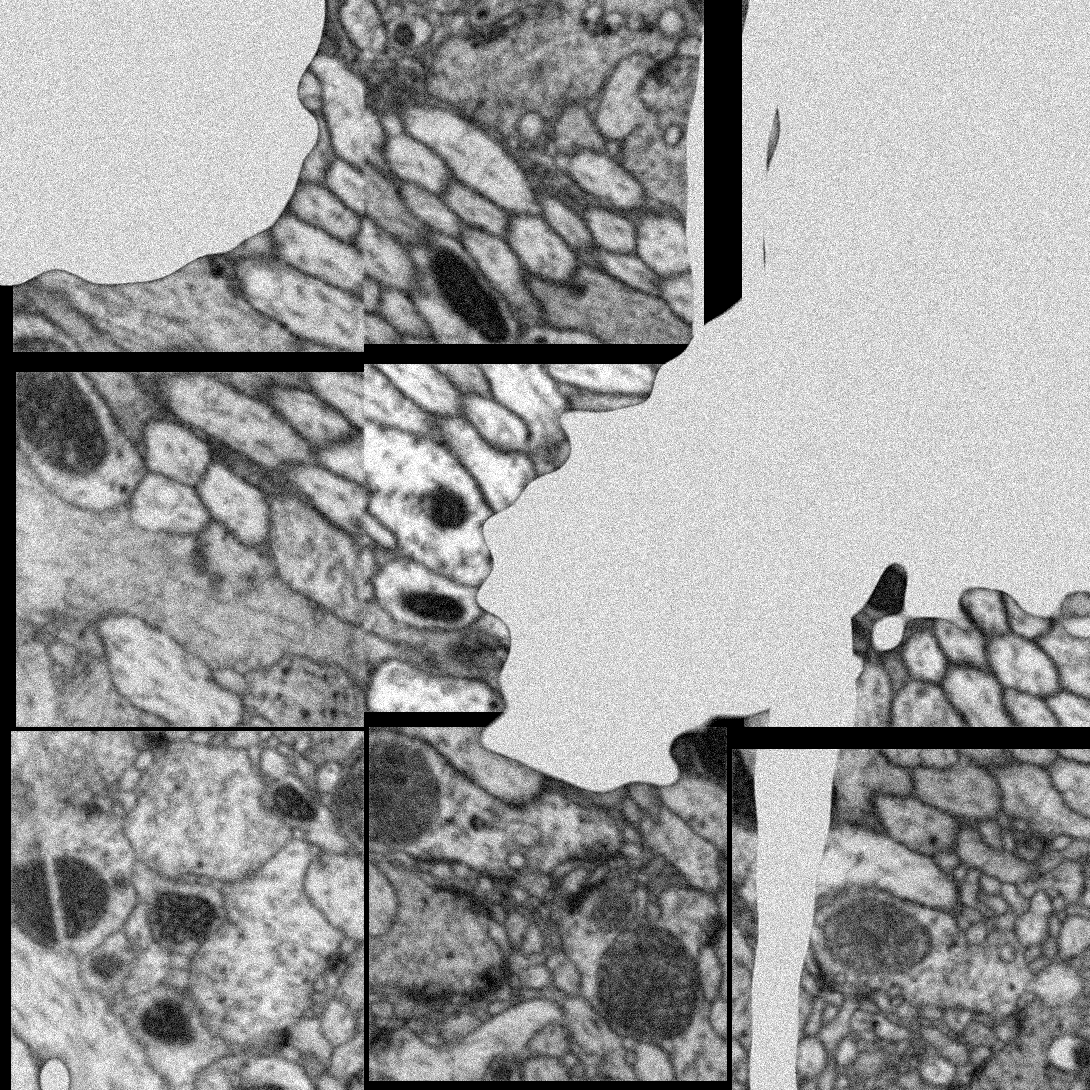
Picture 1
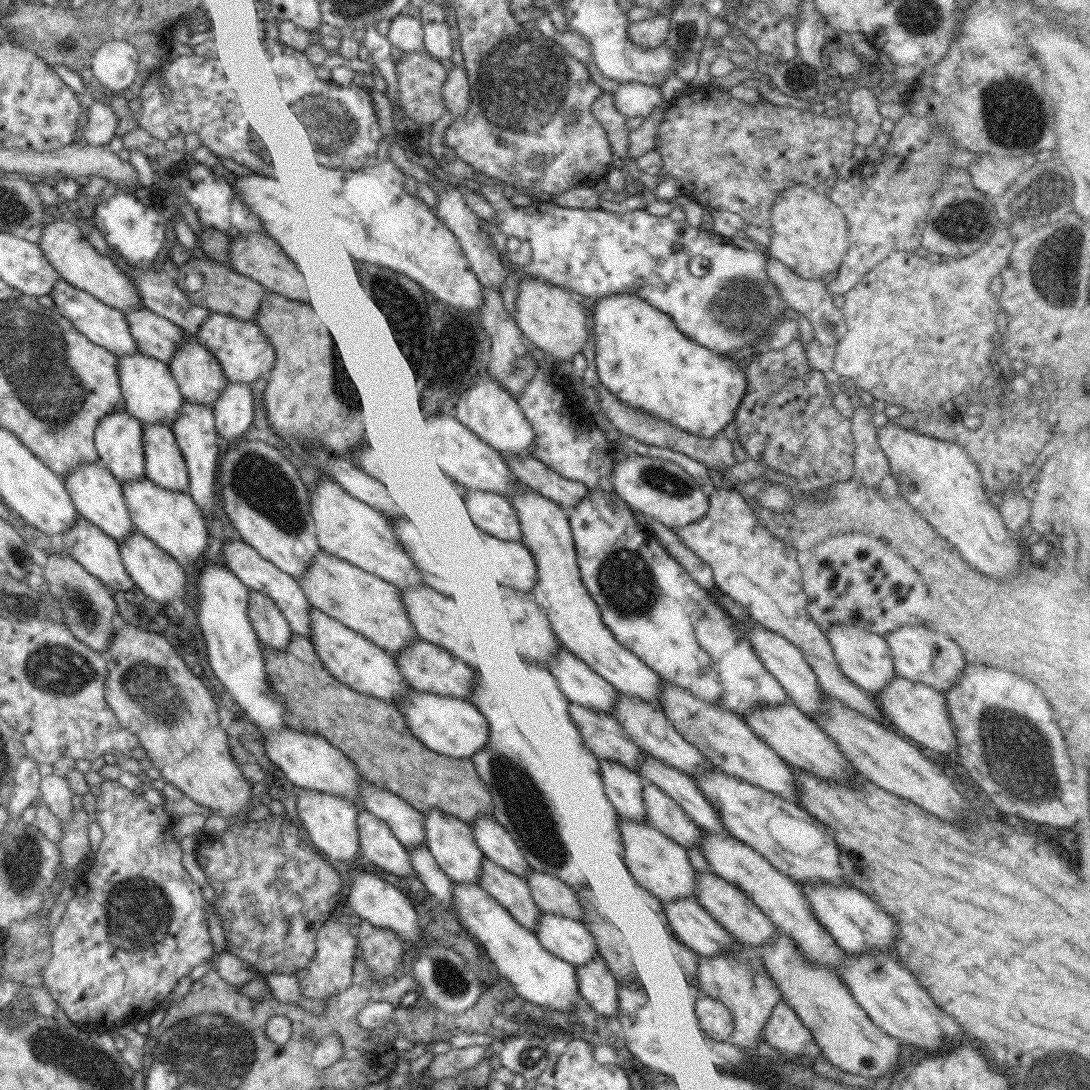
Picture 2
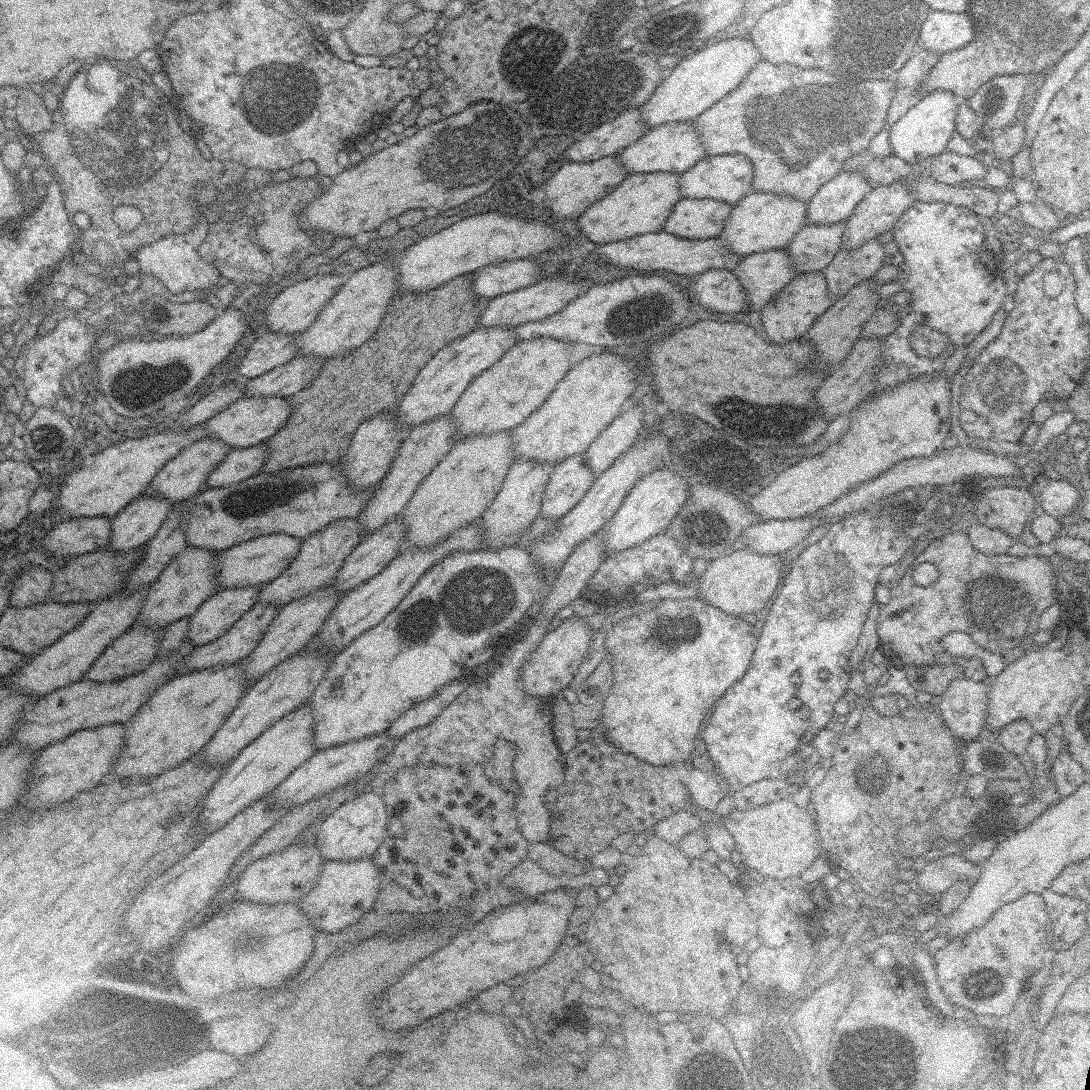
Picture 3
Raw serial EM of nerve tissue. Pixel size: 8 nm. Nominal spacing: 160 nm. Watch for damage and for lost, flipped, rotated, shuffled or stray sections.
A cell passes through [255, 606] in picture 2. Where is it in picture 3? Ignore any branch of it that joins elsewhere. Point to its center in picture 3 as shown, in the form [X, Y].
[494, 281]

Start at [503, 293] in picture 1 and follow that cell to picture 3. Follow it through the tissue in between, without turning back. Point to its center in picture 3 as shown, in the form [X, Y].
[239, 464]

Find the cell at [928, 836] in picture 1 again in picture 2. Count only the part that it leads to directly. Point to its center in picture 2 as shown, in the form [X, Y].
[255, 255]

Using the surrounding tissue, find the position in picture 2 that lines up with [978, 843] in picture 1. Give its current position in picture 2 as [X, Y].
[188, 218]

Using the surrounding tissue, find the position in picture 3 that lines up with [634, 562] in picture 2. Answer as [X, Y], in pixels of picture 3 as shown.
[505, 605]

